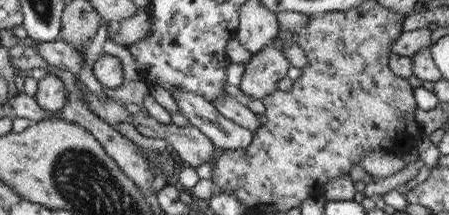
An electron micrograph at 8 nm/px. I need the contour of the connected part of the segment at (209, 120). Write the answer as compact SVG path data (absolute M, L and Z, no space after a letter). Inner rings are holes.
M183 88L171 95L176 100L181 115L193 127L206 134L216 148L223 151L238 150L248 147L252 142L253 132L222 116L204 97L188 93Z

